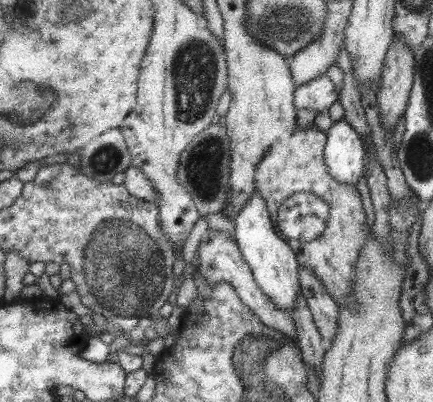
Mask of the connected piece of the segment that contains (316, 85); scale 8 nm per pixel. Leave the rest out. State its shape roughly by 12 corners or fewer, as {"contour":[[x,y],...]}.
{"contour":[[326,72],[295,89],[297,110],[316,114],[339,98]]}

